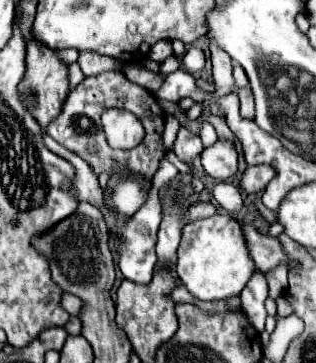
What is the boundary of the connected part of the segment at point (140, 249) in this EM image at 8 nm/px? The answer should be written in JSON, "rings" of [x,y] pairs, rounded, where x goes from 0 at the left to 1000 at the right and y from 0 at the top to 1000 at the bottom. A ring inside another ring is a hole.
{"rings":[[[528,421],[509,441],[500,471],[481,490],[478,515],[472,521],[472,543],[459,554],[459,565],[389,620],[377,620],[358,636],[358,664],[377,697],[377,741],[389,752],[396,769],[465,785],[484,763],[484,736],[497,725],[497,702],[491,702],[491,669],[497,669],[497,631],[509,614],[509,559],[503,559],[503,526],[513,515],[532,510],[563,479],[560,463],[532,441]]]}

